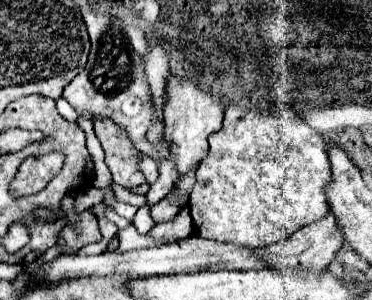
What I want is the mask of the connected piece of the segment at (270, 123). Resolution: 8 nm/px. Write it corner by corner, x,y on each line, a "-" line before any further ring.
229,105
225,109
223,127
209,137
209,145
211,151
201,161
197,183
189,195
189,211
199,237
213,239
217,243
261,247
287,239
293,231
329,215
331,209
325,197
325,185
331,181
331,167
323,137
293,111
261,115
255,109

